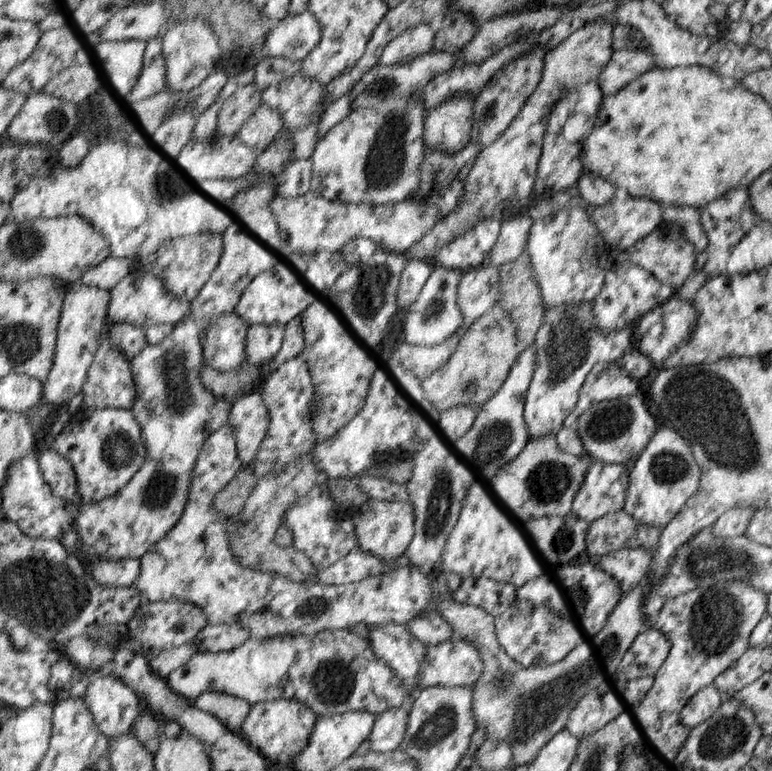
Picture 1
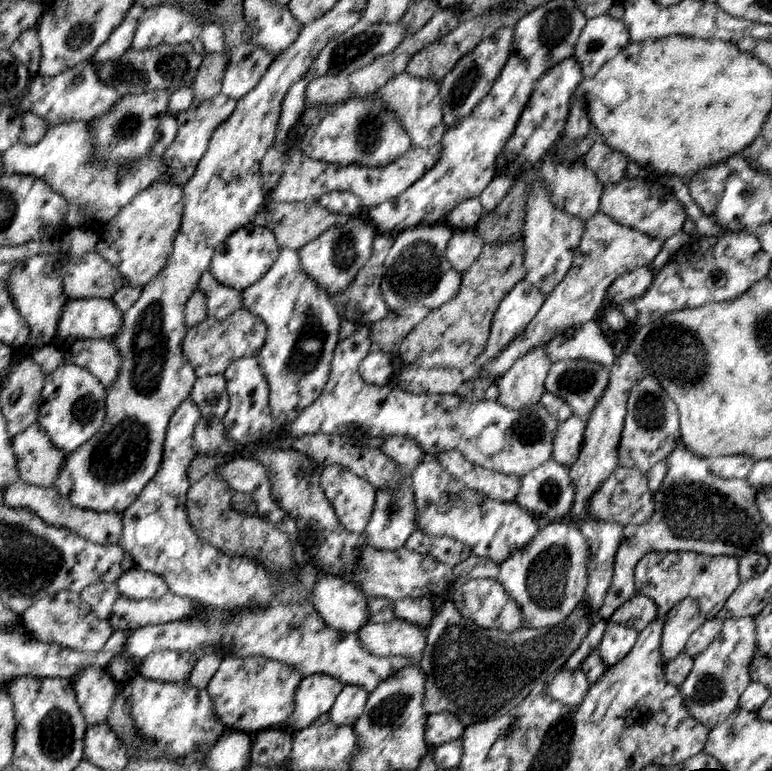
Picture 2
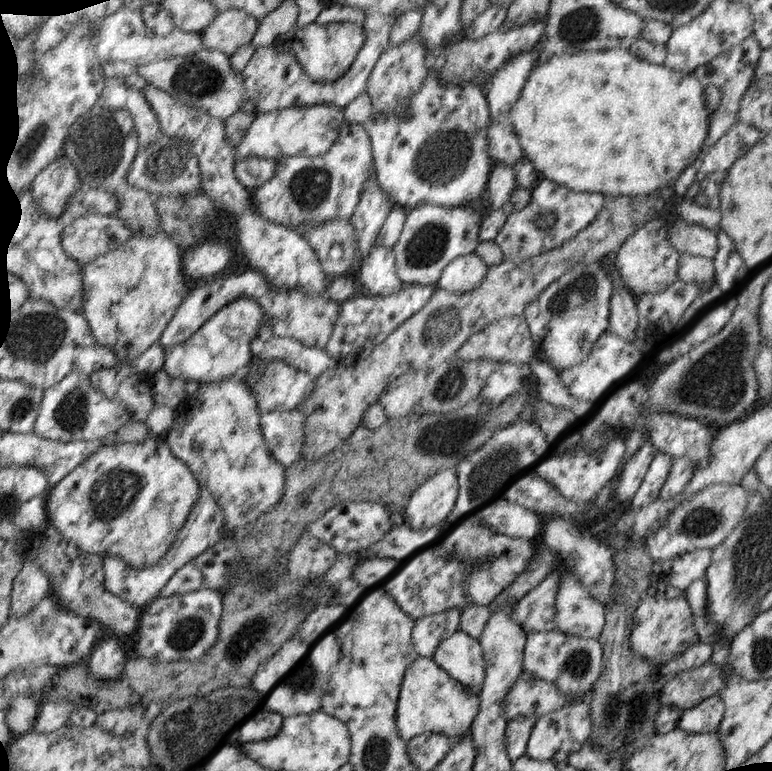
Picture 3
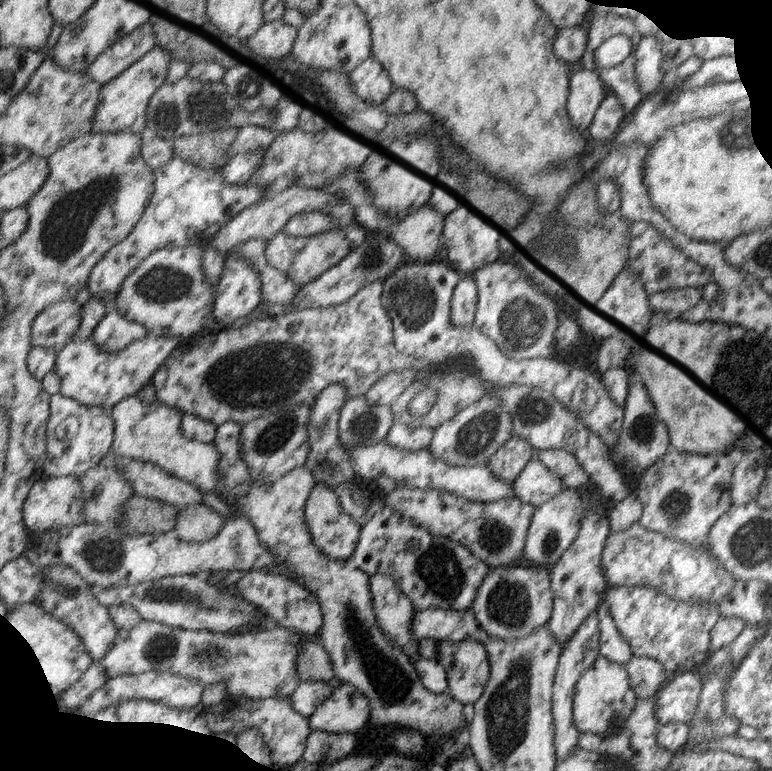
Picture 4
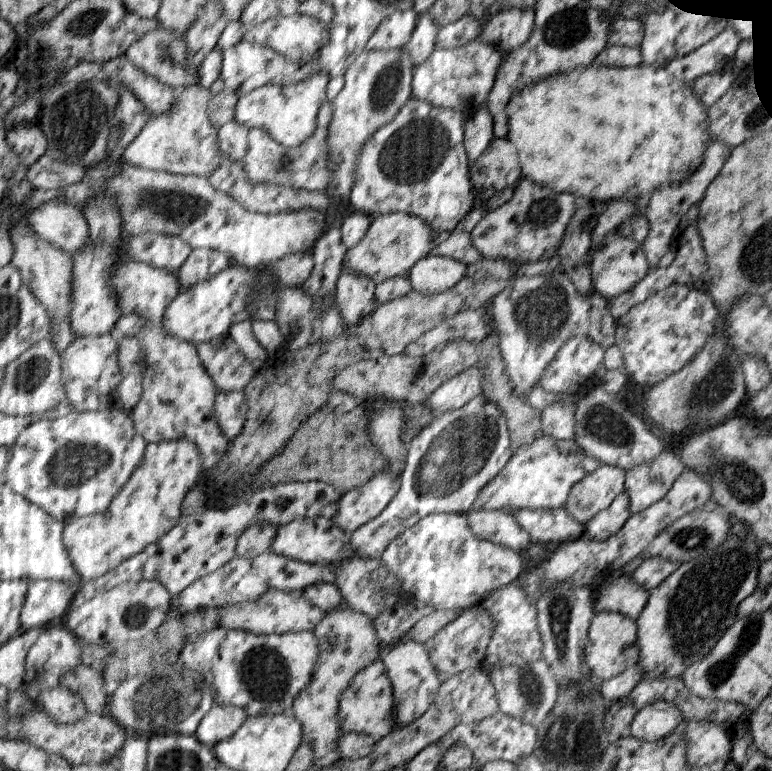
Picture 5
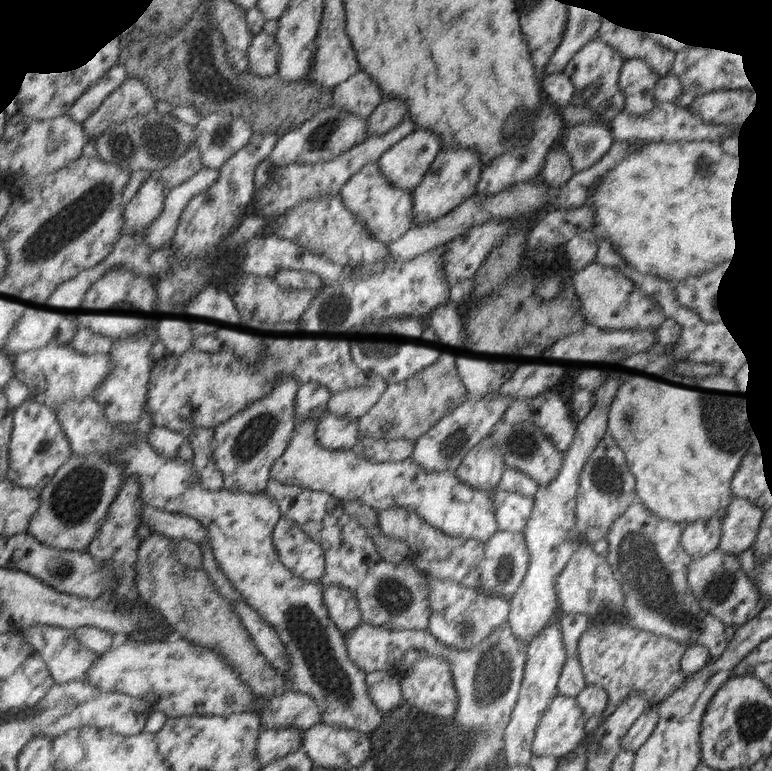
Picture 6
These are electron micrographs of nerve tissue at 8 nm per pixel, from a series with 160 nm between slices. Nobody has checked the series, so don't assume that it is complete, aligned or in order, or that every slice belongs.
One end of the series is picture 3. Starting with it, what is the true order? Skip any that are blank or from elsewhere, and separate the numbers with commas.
3, 5, 1, 2, 6, 4

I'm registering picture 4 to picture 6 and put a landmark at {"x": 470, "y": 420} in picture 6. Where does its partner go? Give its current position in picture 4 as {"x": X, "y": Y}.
{"x": 506, "y": 396}

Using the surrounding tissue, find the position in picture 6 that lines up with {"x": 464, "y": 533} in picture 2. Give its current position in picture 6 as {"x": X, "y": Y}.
{"x": 415, "y": 601}

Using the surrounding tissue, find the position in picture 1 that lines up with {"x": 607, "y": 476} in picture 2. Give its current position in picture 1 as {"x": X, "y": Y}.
{"x": 623, "y": 523}

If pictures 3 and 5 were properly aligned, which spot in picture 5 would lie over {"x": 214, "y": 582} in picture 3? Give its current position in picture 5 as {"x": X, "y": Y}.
{"x": 162, "y": 557}

